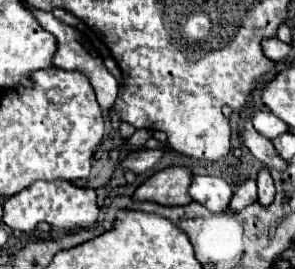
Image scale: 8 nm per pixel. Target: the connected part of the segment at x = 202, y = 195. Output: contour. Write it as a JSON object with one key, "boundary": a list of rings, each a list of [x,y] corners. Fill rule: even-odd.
{"boundary":[[[192,176],[192,184],[188,186],[188,196],[194,202],[208,208],[210,212],[224,212],[228,210],[232,188],[222,178]]]}

